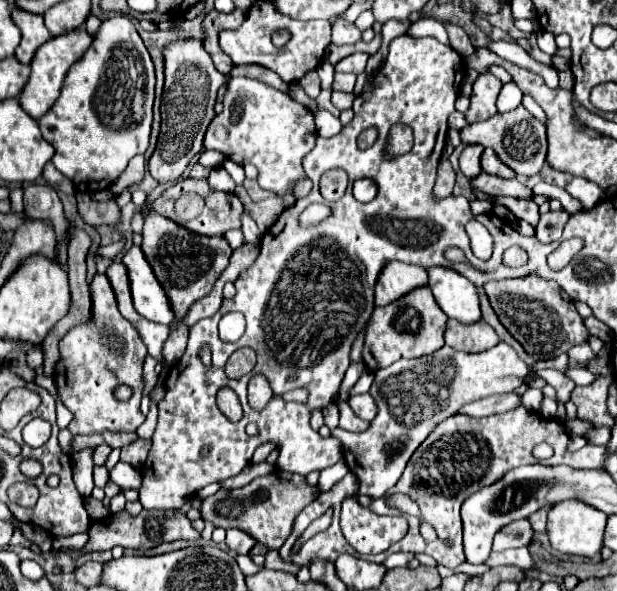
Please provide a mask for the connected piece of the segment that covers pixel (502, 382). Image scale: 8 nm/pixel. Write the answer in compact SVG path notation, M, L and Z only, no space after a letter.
M500 342L480 354L442 346L430 356L398 360L378 370L370 388L378 414L370 428L362 434L352 434L340 426L332 430L332 436L342 442L344 460L350 472L360 480L360 492L370 498L384 496L398 482L416 448L442 420L454 416L468 402L516 390L522 384L520 372L530 372L530 368L532 366L520 360L510 344Z

